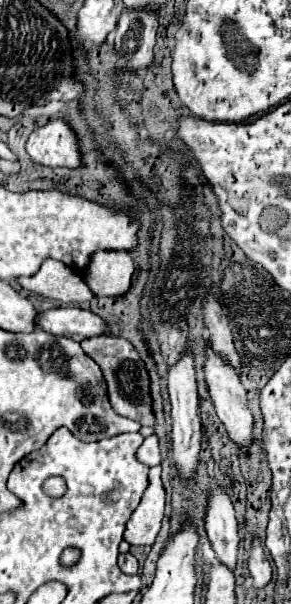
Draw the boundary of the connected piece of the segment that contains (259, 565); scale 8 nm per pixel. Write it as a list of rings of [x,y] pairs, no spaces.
[[[260,537],[252,539],[248,571],[254,579],[254,587],[264,587],[272,579],[272,567],[270,567],[270,561],[266,559],[266,555],[264,555],[264,547],[262,547]]]

